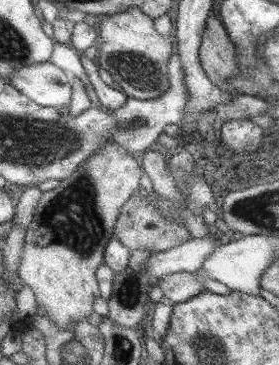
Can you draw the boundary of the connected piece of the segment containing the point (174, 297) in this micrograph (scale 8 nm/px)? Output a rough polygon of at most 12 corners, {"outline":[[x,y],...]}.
{"outline":[[179,272],[159,278],[171,306],[205,290],[196,276]]}

